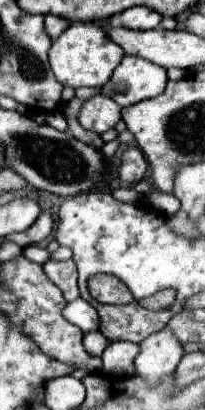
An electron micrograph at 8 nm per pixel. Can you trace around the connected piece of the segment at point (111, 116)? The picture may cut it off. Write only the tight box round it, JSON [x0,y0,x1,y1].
[79,94,121,134]

